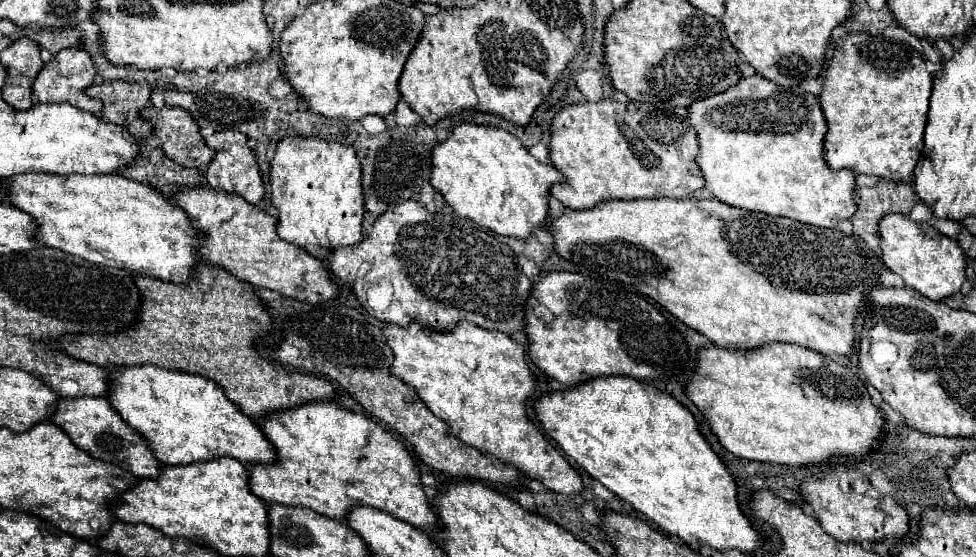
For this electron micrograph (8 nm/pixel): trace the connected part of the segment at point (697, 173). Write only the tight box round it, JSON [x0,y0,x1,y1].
[549,100,705,210]

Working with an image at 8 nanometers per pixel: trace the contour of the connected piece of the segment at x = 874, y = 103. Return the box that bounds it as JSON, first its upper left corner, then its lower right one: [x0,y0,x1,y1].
[817,32,933,182]

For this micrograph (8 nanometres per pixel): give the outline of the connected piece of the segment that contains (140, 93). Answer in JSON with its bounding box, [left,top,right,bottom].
[85,80,153,140]

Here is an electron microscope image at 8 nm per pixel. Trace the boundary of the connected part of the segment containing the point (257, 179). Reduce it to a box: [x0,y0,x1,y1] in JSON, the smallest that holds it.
[205,128,265,204]

